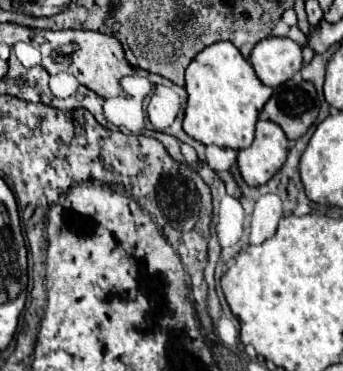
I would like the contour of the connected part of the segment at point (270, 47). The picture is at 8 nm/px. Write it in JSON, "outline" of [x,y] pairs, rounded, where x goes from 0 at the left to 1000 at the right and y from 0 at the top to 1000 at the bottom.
{"outline":[[[787,97],[741,124],[729,173],[776,232],[805,237],[880,183],[880,129],[845,102]]]}

